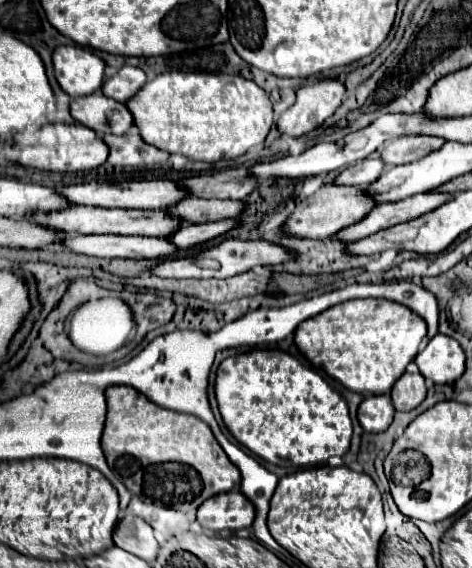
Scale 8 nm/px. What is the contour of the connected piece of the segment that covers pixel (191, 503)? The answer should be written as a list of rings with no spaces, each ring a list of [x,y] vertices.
[[[113,385],[105,391],[107,421],[101,437],[107,465],[123,485],[143,499],[177,511],[197,511],[209,497],[239,489],[239,469],[217,443],[207,423],[195,415],[155,405],[133,387]]]

